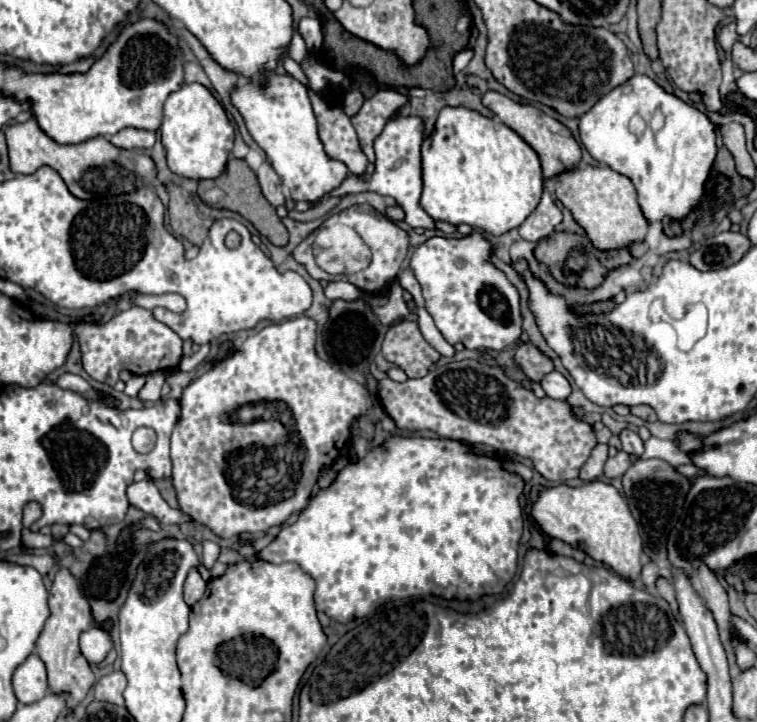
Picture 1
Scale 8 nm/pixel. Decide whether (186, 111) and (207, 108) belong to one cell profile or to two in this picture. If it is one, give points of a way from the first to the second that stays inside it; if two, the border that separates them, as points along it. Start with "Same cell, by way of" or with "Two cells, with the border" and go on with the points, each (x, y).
Same cell, by way of (197, 115)

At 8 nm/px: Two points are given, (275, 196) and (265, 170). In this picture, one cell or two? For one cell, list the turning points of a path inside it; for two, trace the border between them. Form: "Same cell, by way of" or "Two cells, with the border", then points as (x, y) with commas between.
Same cell, by way of (265, 183)

